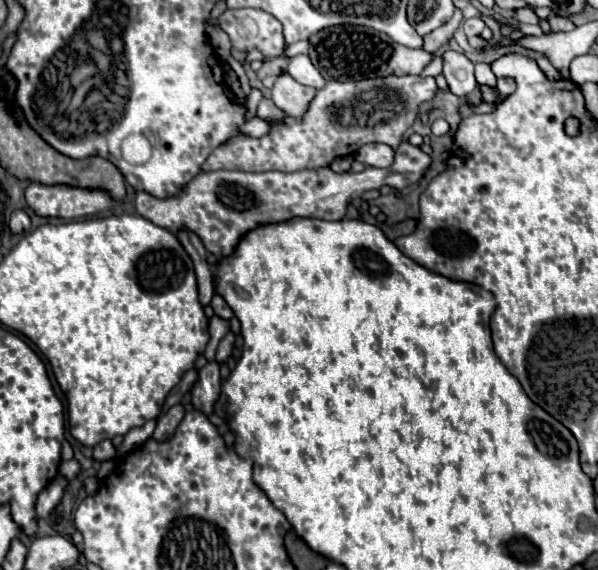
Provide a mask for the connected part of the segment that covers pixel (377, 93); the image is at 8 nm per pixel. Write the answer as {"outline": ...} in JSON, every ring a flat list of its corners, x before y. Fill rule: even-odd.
{"outline":[[386,76,360,82,326,82,310,102,306,114,296,120,282,112,270,98,258,104,258,118,268,122,270,132,262,138,234,138,218,146,202,166,202,170,244,170,244,172,298,172,330,168,340,158,354,154,362,144,384,142,398,150,404,132,412,126,418,106,432,100,438,86,434,78,420,76]]}

